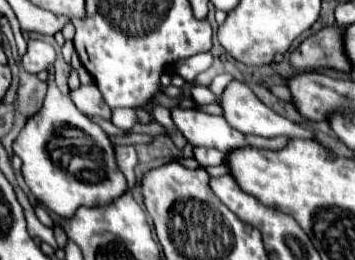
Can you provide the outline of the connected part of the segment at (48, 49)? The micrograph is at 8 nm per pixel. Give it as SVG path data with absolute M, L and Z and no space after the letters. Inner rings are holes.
M39 39L27 41L27 53L21 57L21 65L27 73L39 73L43 67L49 67L55 63L55 49Z

